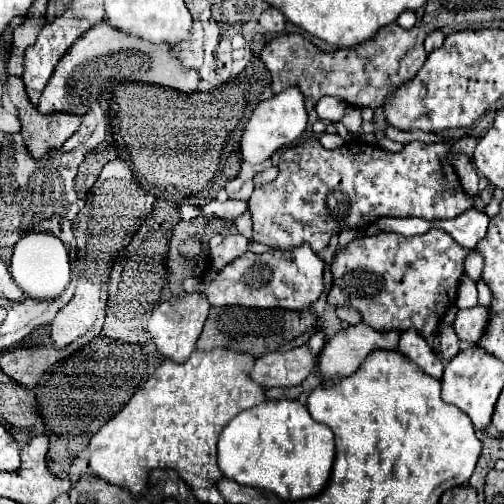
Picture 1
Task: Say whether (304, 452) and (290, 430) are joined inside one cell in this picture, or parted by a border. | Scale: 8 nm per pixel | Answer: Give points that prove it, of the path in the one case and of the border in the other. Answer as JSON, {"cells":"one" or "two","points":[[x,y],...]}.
{"cells":"one","points":[[299,442]]}

